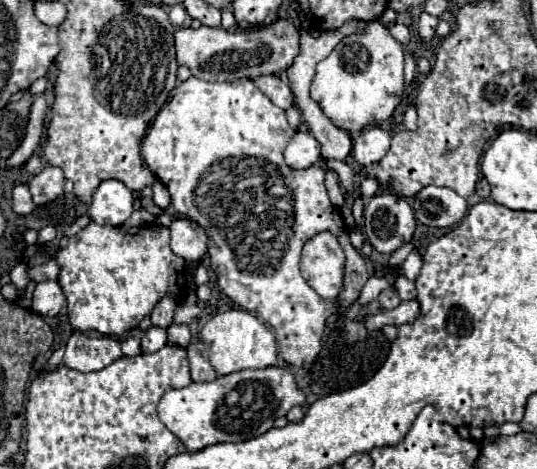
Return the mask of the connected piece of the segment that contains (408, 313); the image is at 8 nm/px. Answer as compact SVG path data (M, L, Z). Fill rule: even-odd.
M412 299L412 301L400 301L400 305L394 309L378 309L376 313L362 317L360 321L366 325L368 331L376 331L386 325L412 323L418 317L420 317L420 303Z

